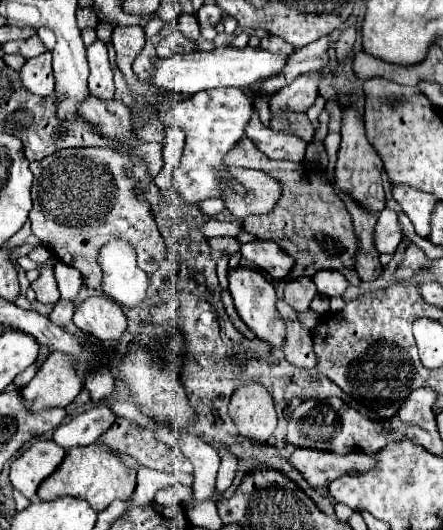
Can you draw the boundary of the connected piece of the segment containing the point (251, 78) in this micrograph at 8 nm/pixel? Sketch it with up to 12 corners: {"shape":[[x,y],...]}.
{"shape":[[221,47],[159,59],[151,79],[175,93],[249,87],[291,55]]}

